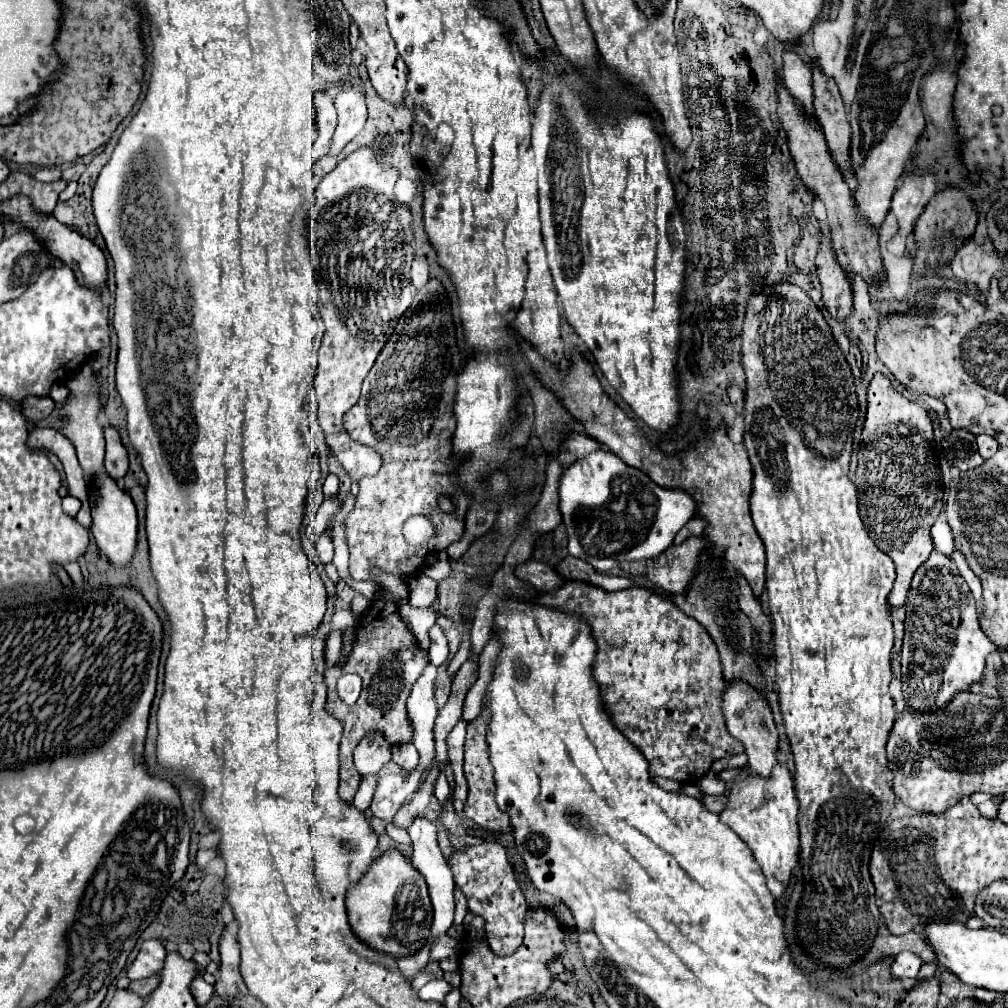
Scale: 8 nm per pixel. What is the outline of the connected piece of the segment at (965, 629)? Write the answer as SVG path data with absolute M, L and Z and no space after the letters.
M932 552L930 558L916 570L912 586L906 598L906 620L904 620L904 640L902 640L902 694L906 708L916 710L918 714L936 712L946 708L952 698L960 692L972 692L972 686L982 684L984 678L984 660L990 652L998 648L984 636L978 624L976 600L960 576L956 564L944 554Z

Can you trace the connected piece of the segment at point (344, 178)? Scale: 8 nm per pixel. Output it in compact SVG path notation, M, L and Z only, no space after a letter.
M358 148L322 178L320 186L316 188L316 202L308 210L306 218L306 240L310 246L310 258L320 292L318 308L326 326L314 378L318 398L318 422L324 430L326 444L338 456L352 480L374 474L380 468L380 454L348 438L342 426L342 414L356 404L362 380L370 372L384 342L394 332L398 318L410 310L410 302L414 296L414 284L410 280L410 264L414 258L412 212L394 196L394 184L398 176L398 168L378 158L372 148Z

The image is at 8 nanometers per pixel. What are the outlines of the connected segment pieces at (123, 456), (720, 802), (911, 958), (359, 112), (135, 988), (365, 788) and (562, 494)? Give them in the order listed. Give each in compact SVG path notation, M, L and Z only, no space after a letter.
M104 428L104 436L106 436L106 472L108 476L112 476L114 480L124 478L128 472L128 454L126 448L120 442L120 436L114 428Z
M722 794L722 796L704 796L700 802L702 802L702 806L704 806L708 812L718 814L720 808L724 808L724 804L726 804L726 796L724 796L724 794Z
M900 952L892 962L892 974L898 978L916 978L922 960L914 952Z
M346 90L342 94L338 94L338 98L334 100L336 112L338 112L338 124L336 124L336 132L332 136L332 146L330 146L330 156L336 156L342 152L342 148L364 128L366 124L366 102L364 102L364 94L360 90Z
M160 974L150 976L150 978L144 978L144 980L134 980L134 982L130 982L130 986L126 990L134 992L134 994L140 994L142 998L146 998L156 988L158 982L160 982Z
M376 774L362 776L360 786L358 786L358 792L356 792L354 800L352 800L352 804L354 804L358 810L368 810L368 808L370 808L372 798L374 798L374 792L376 792L376 784L378 784L378 776L376 776Z
M594 450L578 460L574 460L560 476L558 484L558 506L568 534L568 552L574 558L582 558L592 564L598 572L608 572L622 562L634 562L642 558L654 558L664 552L676 532L694 518L696 502L694 498L678 488L660 488L644 472L624 464L618 456L608 450Z

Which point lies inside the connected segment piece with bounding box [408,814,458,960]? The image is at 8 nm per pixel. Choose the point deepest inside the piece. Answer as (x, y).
(427, 858)

